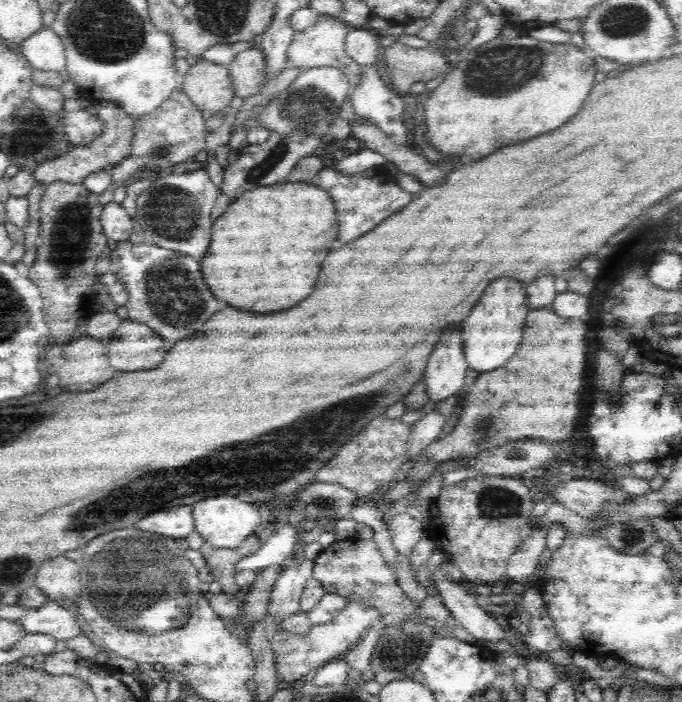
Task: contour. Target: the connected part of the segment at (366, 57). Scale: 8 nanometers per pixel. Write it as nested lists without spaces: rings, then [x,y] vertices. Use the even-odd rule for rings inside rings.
[[[351,28],[346,36],[345,51],[348,58],[357,68],[378,64],[379,35],[372,30]]]

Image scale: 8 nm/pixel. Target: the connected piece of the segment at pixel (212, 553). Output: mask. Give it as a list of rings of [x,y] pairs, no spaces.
[[[255,534],[255,536],[248,536],[237,547],[229,549],[216,548],[206,541],[201,544],[199,551],[214,576],[216,589],[224,594],[239,596],[240,591],[234,581],[236,572],[233,566],[235,562],[254,552],[260,546],[260,543],[261,541]]]

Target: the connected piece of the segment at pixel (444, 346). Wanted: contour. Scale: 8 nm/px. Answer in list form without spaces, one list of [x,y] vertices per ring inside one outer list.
[[[454,330],[440,340],[428,360],[428,368],[421,380],[427,400],[437,405],[448,398],[460,398],[466,390],[464,378],[468,369],[460,332]]]

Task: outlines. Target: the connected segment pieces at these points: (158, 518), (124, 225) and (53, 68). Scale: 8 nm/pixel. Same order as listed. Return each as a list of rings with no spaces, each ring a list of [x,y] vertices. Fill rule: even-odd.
[[[176,506],[172,510],[150,514],[148,518],[140,520],[138,526],[144,531],[161,534],[183,543],[184,538],[194,532],[196,523],[192,506]]]
[[[112,200],[105,201],[101,214],[101,226],[111,244],[135,238],[134,225],[134,219],[123,204],[117,204]]]
[[[50,28],[32,34],[20,44],[19,52],[28,59],[32,69],[59,73],[66,68],[65,48]]]

